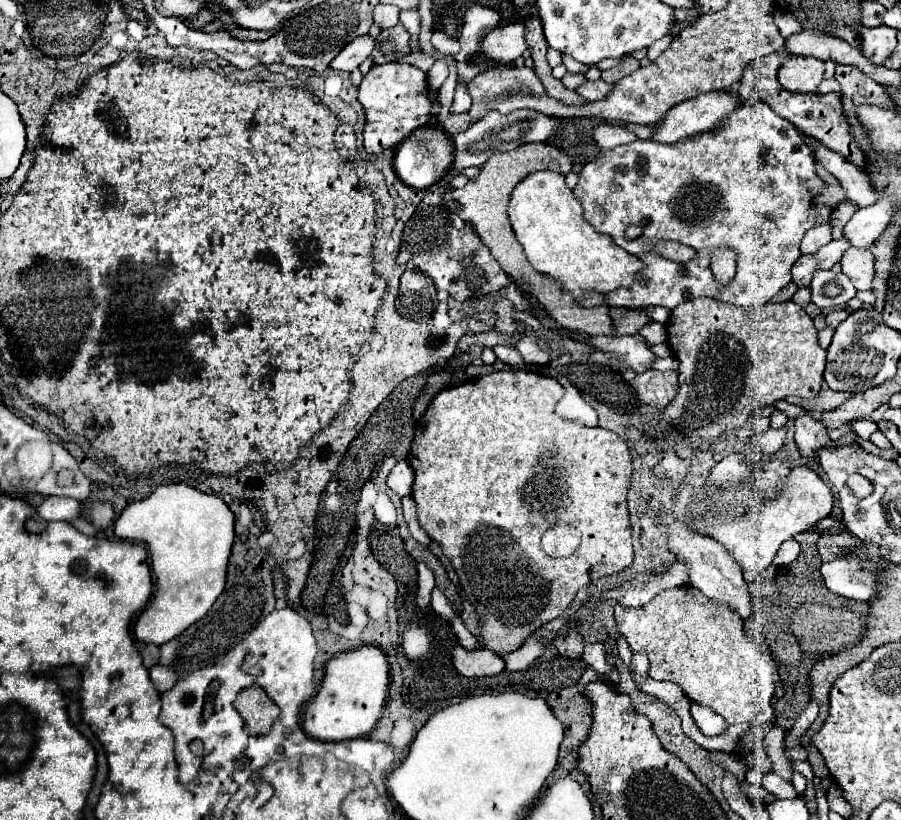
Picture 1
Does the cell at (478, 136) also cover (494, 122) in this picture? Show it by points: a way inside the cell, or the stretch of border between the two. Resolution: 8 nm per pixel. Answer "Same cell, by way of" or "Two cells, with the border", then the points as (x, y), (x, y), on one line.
Same cell, by way of (479, 134)

